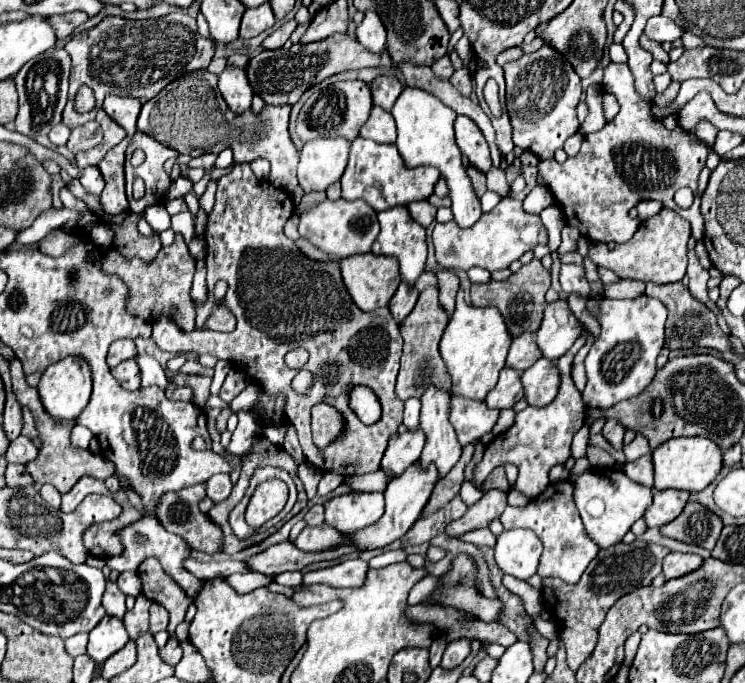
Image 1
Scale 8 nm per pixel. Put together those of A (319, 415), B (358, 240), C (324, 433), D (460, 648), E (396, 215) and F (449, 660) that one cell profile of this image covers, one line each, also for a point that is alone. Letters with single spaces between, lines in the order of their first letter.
A C
B
D F
E

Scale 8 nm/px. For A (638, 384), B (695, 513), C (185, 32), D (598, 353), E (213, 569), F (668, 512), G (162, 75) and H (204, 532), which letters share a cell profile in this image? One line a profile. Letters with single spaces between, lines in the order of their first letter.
A D
B
C G
E
F
H

